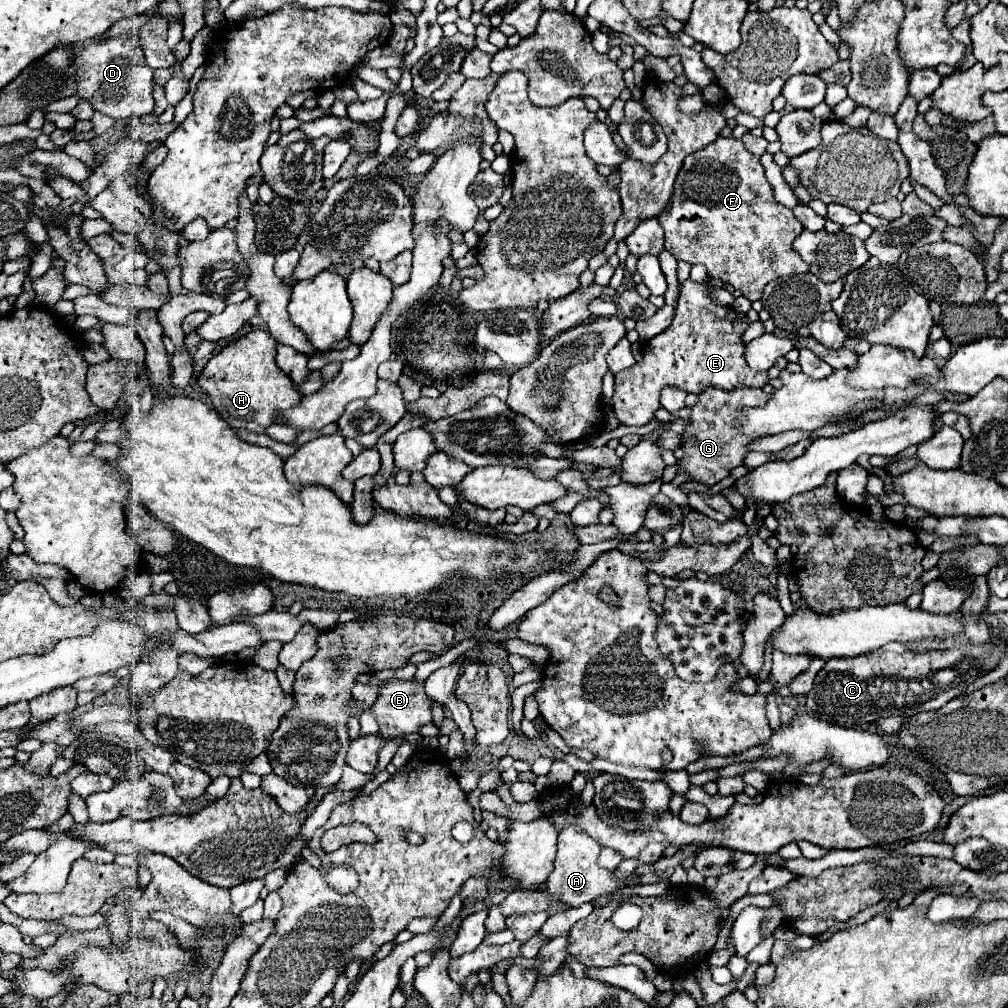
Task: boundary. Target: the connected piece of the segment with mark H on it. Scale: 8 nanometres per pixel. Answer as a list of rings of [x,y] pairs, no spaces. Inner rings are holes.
[[[252,330],[212,356],[198,376],[200,388],[210,396],[216,412],[232,428],[264,434],[270,424],[276,424],[280,412],[300,402],[294,382],[290,382],[290,378],[276,366],[274,356],[276,340],[272,340],[272,336],[264,330]]]

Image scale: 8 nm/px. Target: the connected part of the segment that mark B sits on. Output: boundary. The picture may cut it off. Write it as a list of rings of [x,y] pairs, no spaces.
[[[388,680],[378,688],[378,698],[372,706],[376,722],[380,726],[380,734],[386,736],[402,736],[410,732],[418,732],[420,726],[432,722],[432,698],[426,696],[424,686],[416,680]]]

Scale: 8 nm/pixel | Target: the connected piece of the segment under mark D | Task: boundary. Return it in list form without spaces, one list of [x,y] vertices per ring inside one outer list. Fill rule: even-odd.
[[[128,34],[100,38],[86,44],[74,58],[78,68],[78,90],[76,96],[90,102],[90,106],[114,120],[126,120],[130,116],[150,114],[154,108],[152,98],[152,68],[144,62],[140,40]]]

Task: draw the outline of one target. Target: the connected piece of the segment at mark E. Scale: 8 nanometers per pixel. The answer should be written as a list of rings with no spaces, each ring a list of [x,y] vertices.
[[[686,280],[682,284],[680,290],[680,300],[676,306],[676,316],[670,324],[670,328],[666,328],[664,332],[660,332],[658,336],[654,336],[652,340],[648,340],[642,348],[642,356],[644,360],[628,370],[622,370],[620,374],[616,374],[616,388],[614,388],[614,396],[612,396],[612,410],[616,414],[616,418],[626,424],[626,426],[644,426],[646,422],[650,422],[654,418],[654,412],[658,410],[658,398],[660,398],[660,390],[664,386],[678,386],[684,392],[692,392],[692,394],[700,394],[706,388],[714,386],[720,390],[734,390],[734,388],[742,388],[742,386],[752,386],[752,388],[764,388],[768,384],[768,374],[766,372],[756,372],[750,370],[750,366],[744,360],[744,342],[742,342],[742,334],[748,328],[746,322],[746,314],[736,312],[730,306],[718,306],[710,300],[710,296],[706,294],[706,288],[710,288],[708,282],[692,282]]]

